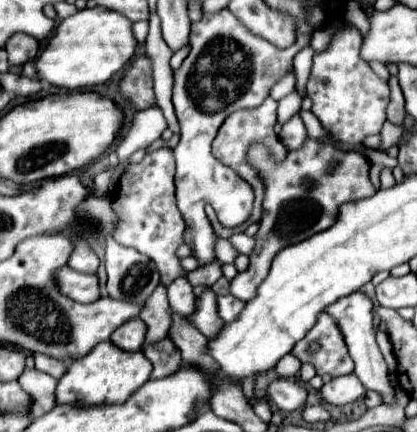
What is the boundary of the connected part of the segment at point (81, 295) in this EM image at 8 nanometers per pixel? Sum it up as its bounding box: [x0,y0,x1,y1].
[55,266,101,302]

